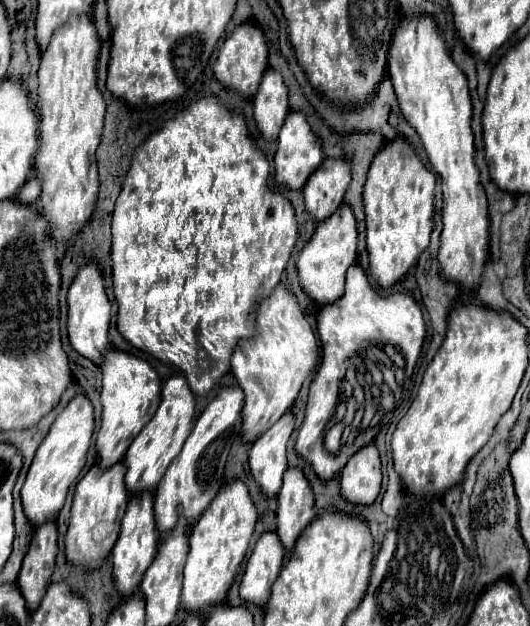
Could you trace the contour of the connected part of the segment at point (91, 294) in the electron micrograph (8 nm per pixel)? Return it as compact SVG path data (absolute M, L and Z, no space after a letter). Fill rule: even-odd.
M89 262L83 266L73 280L69 294L67 294L67 338L73 350L77 350L81 356L91 360L93 364L101 364L105 352L109 350L109 320L111 320L111 304L107 300L105 288L103 288L103 276L97 264Z

